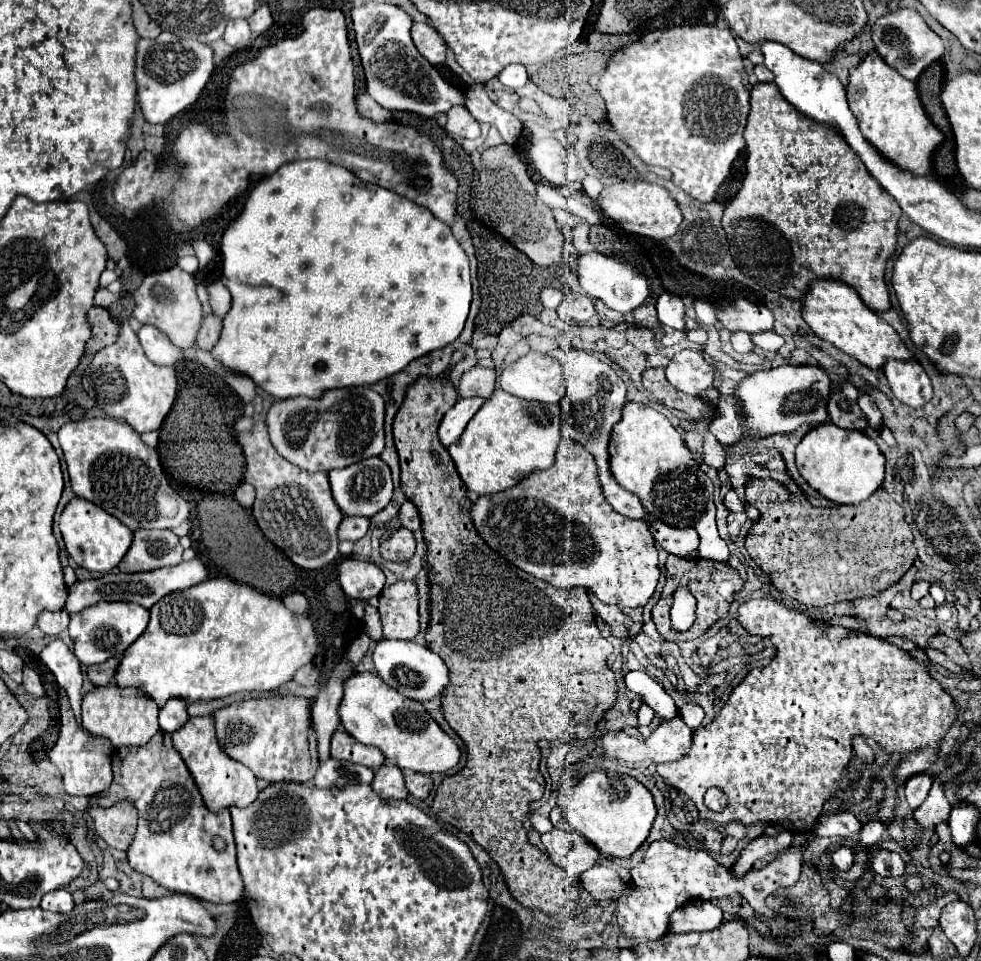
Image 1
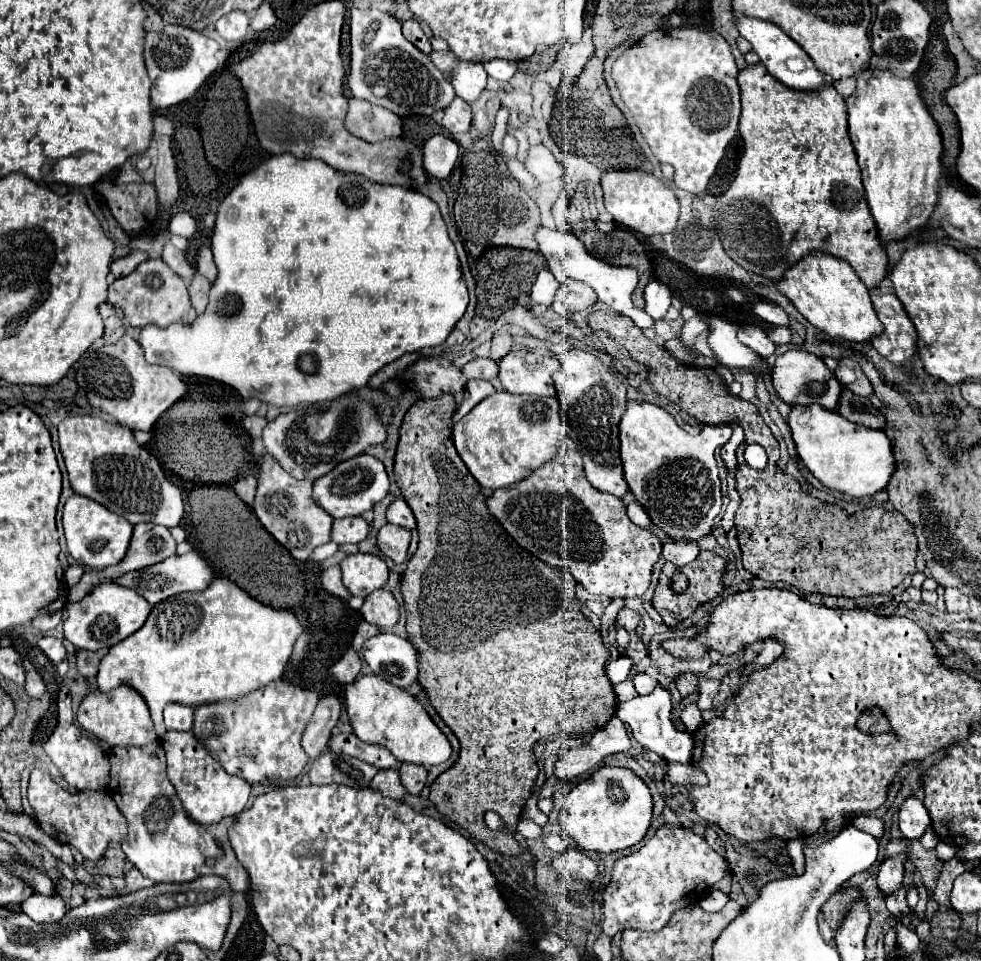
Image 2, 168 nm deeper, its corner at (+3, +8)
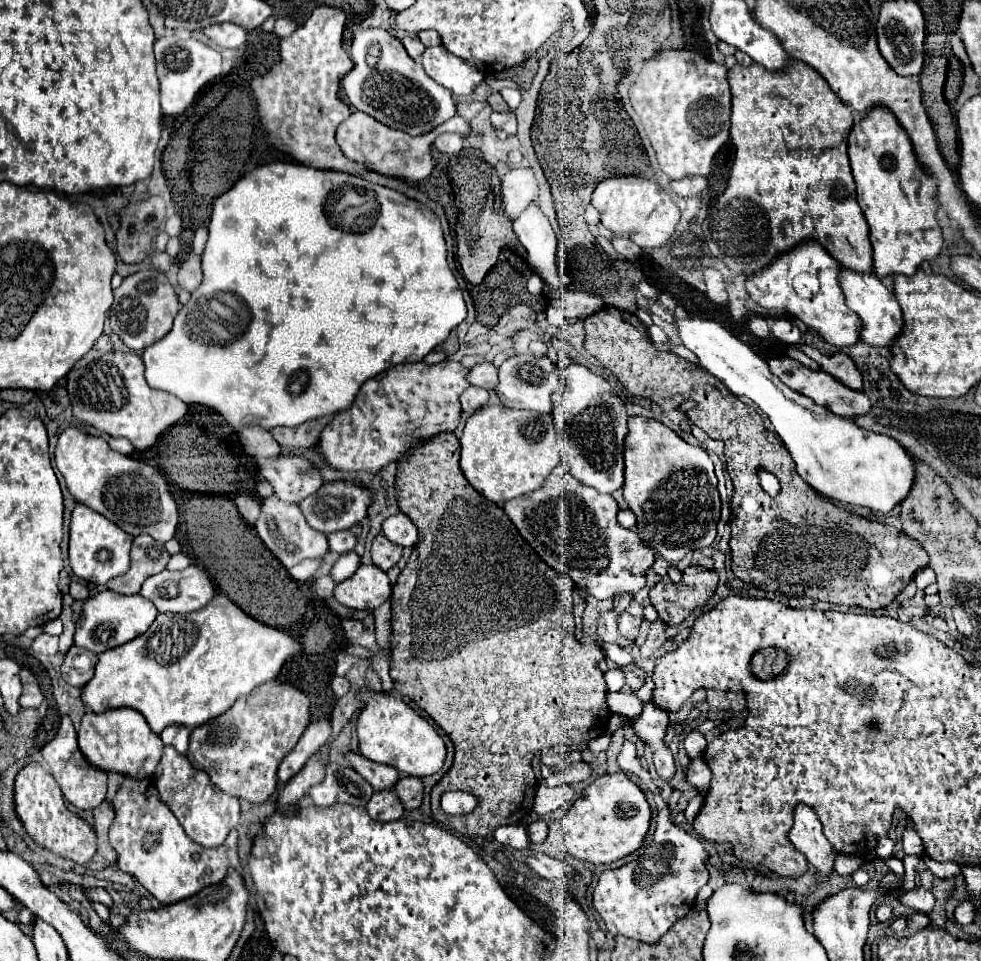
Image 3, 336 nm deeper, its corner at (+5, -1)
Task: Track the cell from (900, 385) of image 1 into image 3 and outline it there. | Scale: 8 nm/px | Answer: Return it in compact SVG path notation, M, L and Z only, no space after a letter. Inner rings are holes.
M842 266L840 268L840 288L846 298L846 306L858 314L862 320L862 330L860 330L860 340L864 340L870 346L886 346L894 342L894 338L902 330L902 310L896 300L896 296L874 276L874 274L862 274L862 272L852 272L850 268Z

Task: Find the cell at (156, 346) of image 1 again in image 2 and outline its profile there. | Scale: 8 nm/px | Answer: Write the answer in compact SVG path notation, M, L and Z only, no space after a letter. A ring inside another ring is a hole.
M290 153L271 155L260 167L244 175L240 183L220 203L212 235L212 253L214 263L218 267L218 277L210 289L210 303L204 315L200 315L192 325L174 323L170 327L156 327L156 325L142 327L140 345L146 353L146 361L166 365L178 371L180 375L216 379L220 383L234 387L244 399L258 397L260 401L282 409L332 401L342 393L364 387L372 375L376 375L384 365L396 361L404 353L440 345L450 335L454 325L460 321L468 305L468 289L466 281L462 279L462 271L458 267L460 261L456 255L456 247L448 237L446 223L440 215L438 205L430 197L400 185L380 185L352 173L340 173L334 167L328 167L322 159L298 159ZM352 187L360 187L362 191L366 191L366 199L360 205L349 207L342 199L342 191Z

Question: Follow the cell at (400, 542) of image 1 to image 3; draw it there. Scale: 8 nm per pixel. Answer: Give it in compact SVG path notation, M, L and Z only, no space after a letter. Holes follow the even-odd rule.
M378 534L374 538L374 542L372 542L372 560L380 570L388 572L400 560L400 556L402 556L402 548L392 544L384 534Z

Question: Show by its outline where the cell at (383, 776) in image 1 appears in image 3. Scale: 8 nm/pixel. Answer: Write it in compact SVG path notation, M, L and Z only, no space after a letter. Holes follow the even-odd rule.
M392 790L374 792L374 796L366 804L366 810L378 822L392 822L404 814L404 806L400 804L398 796Z

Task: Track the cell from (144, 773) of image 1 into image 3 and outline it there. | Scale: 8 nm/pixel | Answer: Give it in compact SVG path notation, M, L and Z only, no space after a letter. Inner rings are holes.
M124 778L124 784L114 798L114 808L116 818L110 828L110 844L118 852L118 866L120 870L132 874L160 904L180 902L210 884L218 884L226 876L228 866L234 866L240 874L244 874L236 850L236 830L228 834L220 848L208 850L194 844L170 808L160 802L152 780L140 782Z

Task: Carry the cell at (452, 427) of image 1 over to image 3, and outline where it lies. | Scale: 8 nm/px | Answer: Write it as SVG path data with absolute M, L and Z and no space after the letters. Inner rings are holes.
M470 386L468 390L462 392L460 404L462 404L462 410L464 410L466 414L472 414L472 412L476 412L476 410L480 410L482 406L488 404L488 392L486 392L484 388Z

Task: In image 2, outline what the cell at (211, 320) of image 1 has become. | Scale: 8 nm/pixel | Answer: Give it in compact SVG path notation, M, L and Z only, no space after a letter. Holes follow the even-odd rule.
M196 273L196 277L192 279L192 283L190 283L188 291L190 291L190 299L192 299L192 305L194 305L196 313L198 313L198 315L202 315L202 313L206 311L206 305L208 305L208 291L210 291L210 283L208 283L202 275L198 275L198 273Z

